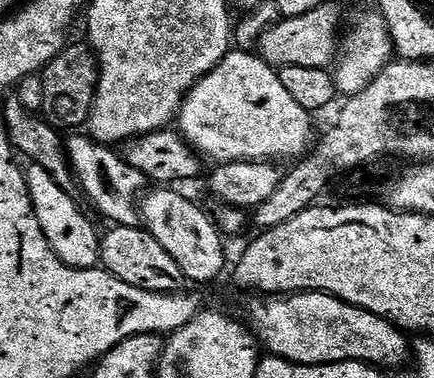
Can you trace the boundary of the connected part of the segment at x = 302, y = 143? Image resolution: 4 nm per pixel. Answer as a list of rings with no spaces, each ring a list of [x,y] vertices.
[[[236,48],[205,78],[198,80],[194,89],[184,97],[178,115],[178,130],[205,159],[213,158],[211,161],[216,164],[280,160],[276,158],[296,160],[309,149],[313,141],[312,122],[308,118],[311,118],[309,111],[304,110],[302,104],[297,104],[290,92],[286,92],[279,73],[273,67],[255,53]]]

